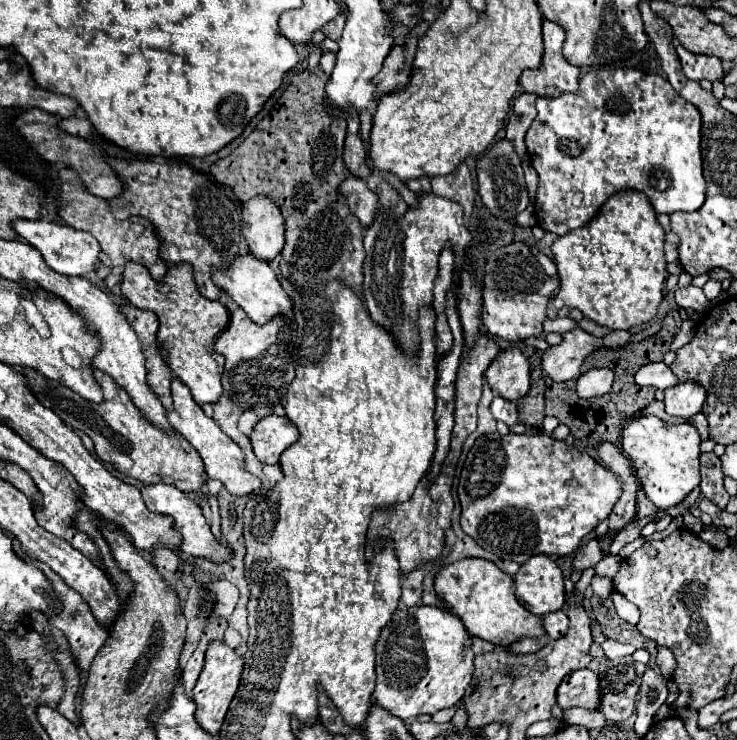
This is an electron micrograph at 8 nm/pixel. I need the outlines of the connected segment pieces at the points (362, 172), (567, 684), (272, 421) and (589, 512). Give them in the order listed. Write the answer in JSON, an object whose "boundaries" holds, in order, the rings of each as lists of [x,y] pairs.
{"boundaries":[[[[348,135],[346,137],[346,147],[344,147],[344,163],[346,163],[348,171],[358,175],[360,179],[368,179],[368,175],[372,173],[366,167],[364,157],[366,157],[366,149],[364,149],[362,139],[358,135]]],[[[580,669],[566,675],[556,695],[558,695],[558,705],[562,709],[584,707],[588,711],[598,711],[602,703],[598,675],[590,669]]],[[[274,413],[260,419],[250,435],[256,457],[266,465],[278,463],[280,455],[298,439],[300,433],[296,425],[290,423],[288,417],[278,417]]],[[[490,433],[490,435],[482,435],[474,441],[474,445],[466,451],[466,457],[462,461],[462,469],[460,469],[460,481],[458,481],[458,499],[462,505],[462,517],[460,517],[460,525],[464,529],[466,535],[470,535],[478,545],[482,545],[486,551],[498,555],[500,559],[510,559],[516,563],[526,563],[530,557],[534,555],[570,555],[578,549],[580,541],[592,533],[596,529],[598,523],[602,523],[604,519],[608,519],[608,515],[612,513],[614,503],[620,499],[622,489],[618,483],[618,477],[614,473],[610,473],[606,467],[602,467],[598,461],[594,461],[590,455],[580,453],[576,449],[570,449],[566,445],[566,441],[556,441],[550,435],[516,435],[516,433],[508,433],[508,435],[498,435],[498,433]]]]}

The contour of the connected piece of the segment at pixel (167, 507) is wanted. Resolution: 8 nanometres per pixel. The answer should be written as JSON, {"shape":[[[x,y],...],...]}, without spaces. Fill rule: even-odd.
{"shape":[[[154,483],[154,485],[146,485],[142,487],[142,497],[144,497],[144,503],[146,507],[150,507],[150,511],[156,511],[156,513],[166,513],[174,519],[174,531],[178,531],[182,535],[182,543],[180,543],[180,551],[184,557],[206,557],[214,563],[220,563],[220,561],[226,561],[230,557],[230,549],[214,539],[212,531],[210,531],[210,525],[206,523],[204,515],[202,515],[202,509],[198,503],[194,503],[186,493],[178,491],[174,485],[170,483]]]}

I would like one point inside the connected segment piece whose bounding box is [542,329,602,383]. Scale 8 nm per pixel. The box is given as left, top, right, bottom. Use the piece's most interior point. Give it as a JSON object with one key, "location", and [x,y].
{"location":[562,362]}

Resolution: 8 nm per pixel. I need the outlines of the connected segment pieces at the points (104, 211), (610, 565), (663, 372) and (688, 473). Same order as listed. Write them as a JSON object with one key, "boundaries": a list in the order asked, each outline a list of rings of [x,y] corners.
{"boundaries":[[[[62,169],[60,171],[60,179],[62,179],[62,197],[60,197],[60,217],[74,229],[82,229],[88,231],[90,235],[94,235],[102,247],[100,253],[100,261],[108,267],[116,267],[116,265],[126,265],[128,261],[138,261],[142,265],[146,265],[152,273],[152,279],[160,281],[166,275],[168,265],[160,259],[160,239],[158,233],[154,231],[154,225],[148,219],[142,217],[134,217],[134,219],[126,219],[126,221],[118,221],[114,219],[108,201],[98,199],[96,195],[90,195],[90,191],[86,191],[82,187],[82,183],[78,183],[78,175],[74,175],[74,171],[70,169]]],[[[606,555],[596,567],[594,567],[594,571],[596,571],[596,575],[598,577],[614,577],[616,575],[616,571],[618,571],[618,567],[620,567],[620,557],[614,557],[614,555]]],[[[648,363],[644,367],[640,367],[636,371],[636,383],[646,387],[646,385],[652,385],[656,389],[668,389],[668,387],[674,387],[678,383],[676,375],[670,371],[670,367],[666,363]]],[[[636,415],[622,427],[622,451],[628,455],[632,469],[658,509],[670,509],[700,485],[700,435],[692,423],[668,425],[654,415]]]]}

